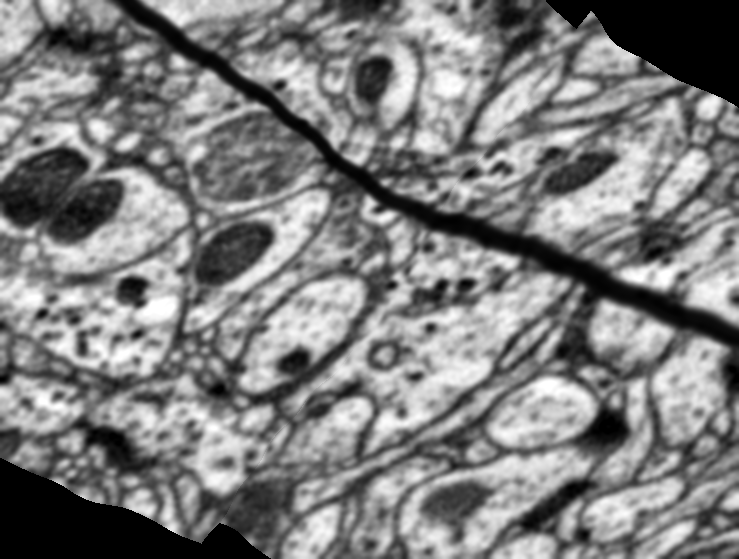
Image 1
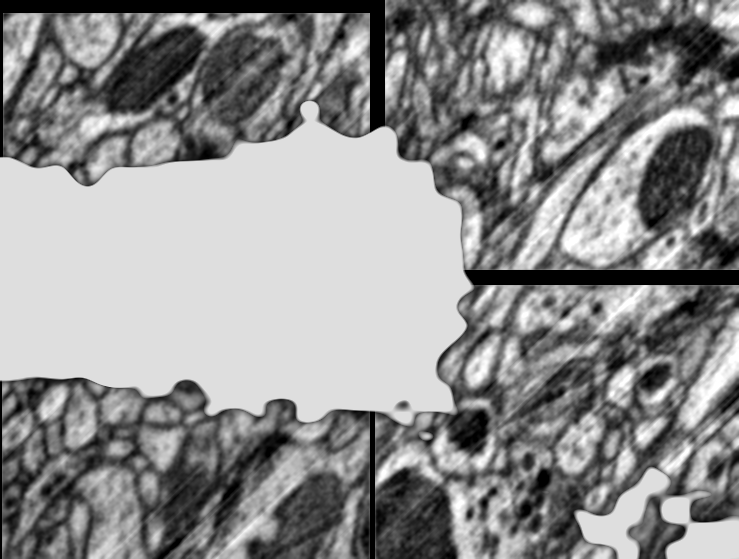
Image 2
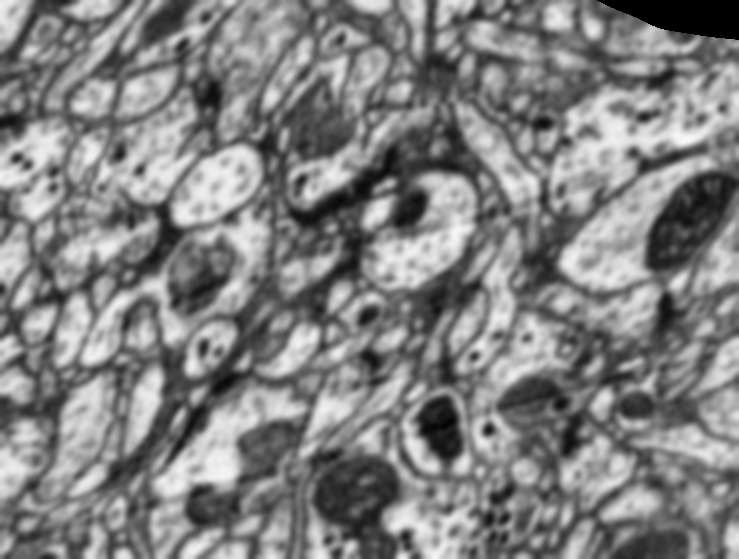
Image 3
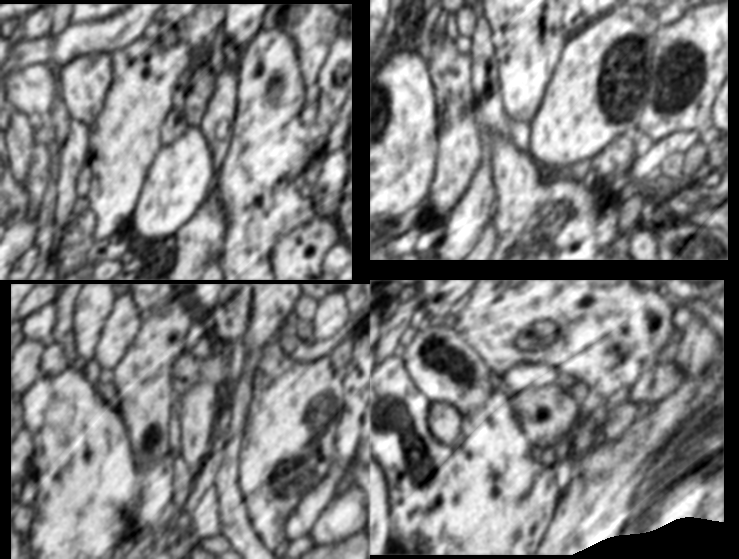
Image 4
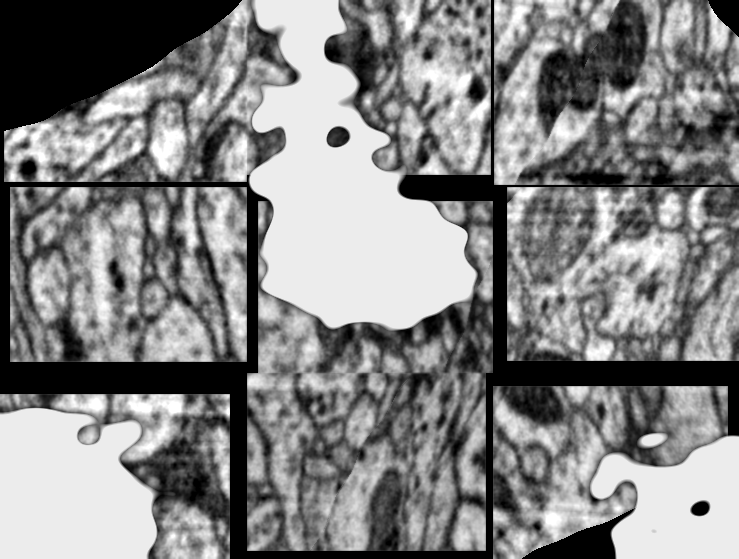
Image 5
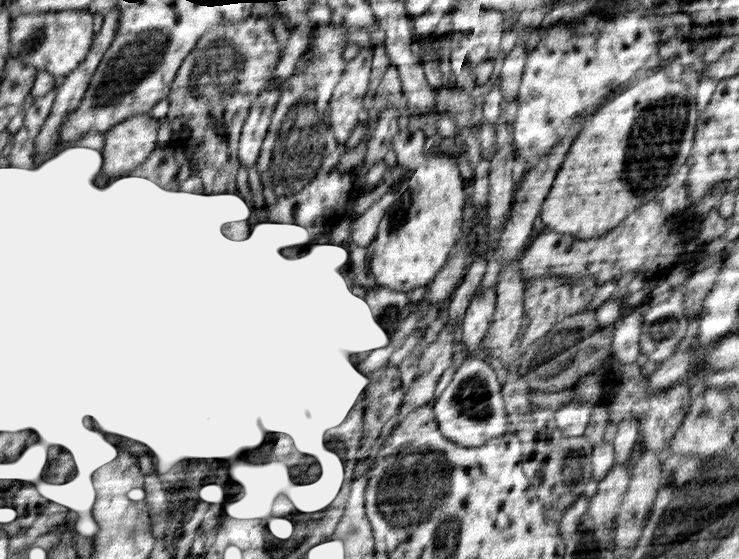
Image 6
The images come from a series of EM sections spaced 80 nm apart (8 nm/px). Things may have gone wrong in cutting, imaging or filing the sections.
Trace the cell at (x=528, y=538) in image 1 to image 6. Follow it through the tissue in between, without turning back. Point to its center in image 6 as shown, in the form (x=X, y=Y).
(x=129, y=145)

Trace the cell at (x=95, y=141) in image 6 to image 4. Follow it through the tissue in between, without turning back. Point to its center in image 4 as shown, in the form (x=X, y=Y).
(x=31, y=92)

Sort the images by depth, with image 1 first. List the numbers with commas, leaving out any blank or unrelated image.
1, 5, 4, 3, 6, 2

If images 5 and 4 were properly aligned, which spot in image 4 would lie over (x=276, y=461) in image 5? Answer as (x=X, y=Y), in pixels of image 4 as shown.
(x=250, y=315)

